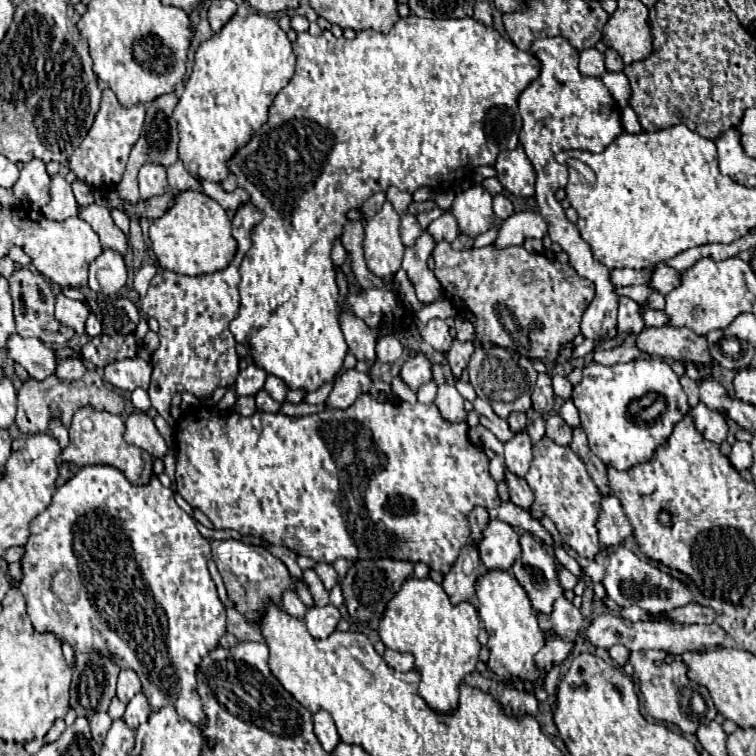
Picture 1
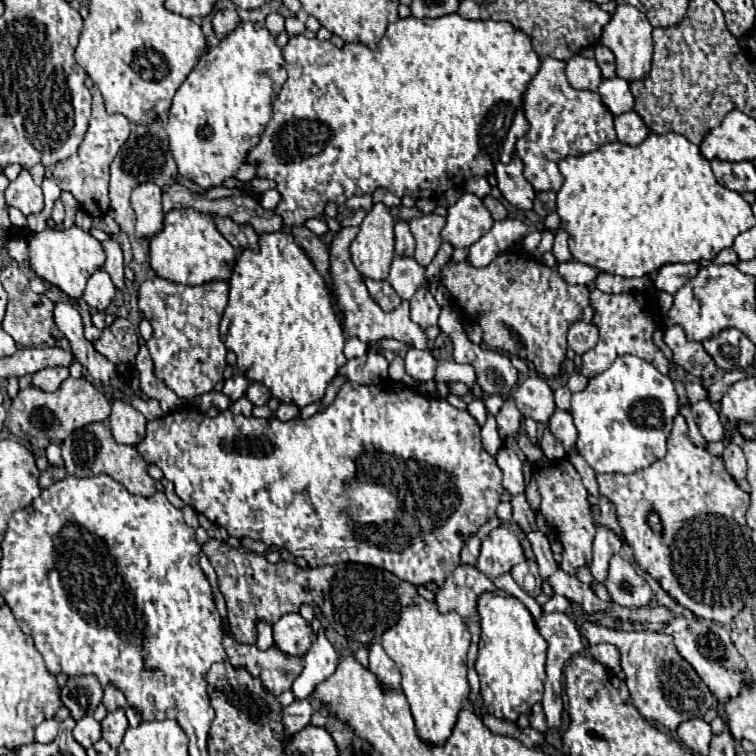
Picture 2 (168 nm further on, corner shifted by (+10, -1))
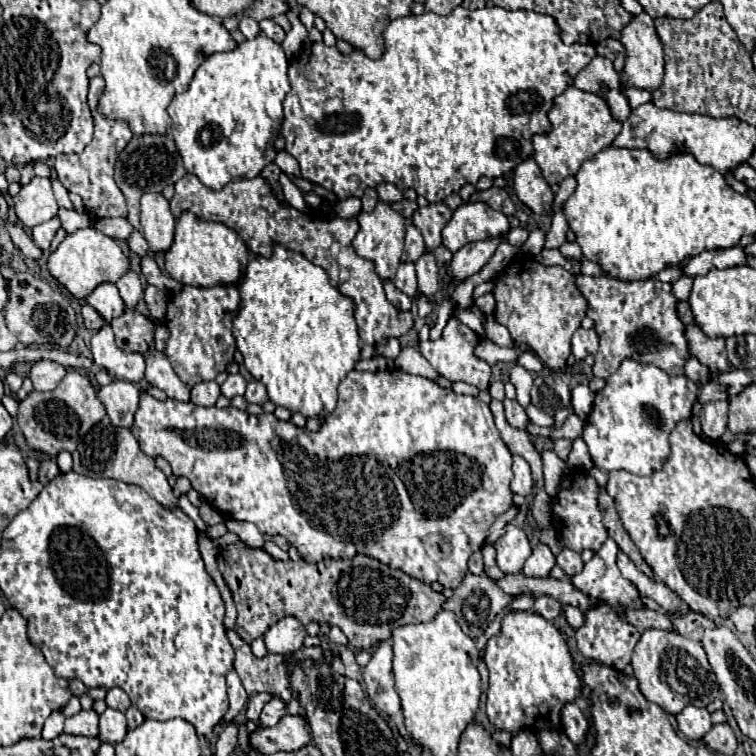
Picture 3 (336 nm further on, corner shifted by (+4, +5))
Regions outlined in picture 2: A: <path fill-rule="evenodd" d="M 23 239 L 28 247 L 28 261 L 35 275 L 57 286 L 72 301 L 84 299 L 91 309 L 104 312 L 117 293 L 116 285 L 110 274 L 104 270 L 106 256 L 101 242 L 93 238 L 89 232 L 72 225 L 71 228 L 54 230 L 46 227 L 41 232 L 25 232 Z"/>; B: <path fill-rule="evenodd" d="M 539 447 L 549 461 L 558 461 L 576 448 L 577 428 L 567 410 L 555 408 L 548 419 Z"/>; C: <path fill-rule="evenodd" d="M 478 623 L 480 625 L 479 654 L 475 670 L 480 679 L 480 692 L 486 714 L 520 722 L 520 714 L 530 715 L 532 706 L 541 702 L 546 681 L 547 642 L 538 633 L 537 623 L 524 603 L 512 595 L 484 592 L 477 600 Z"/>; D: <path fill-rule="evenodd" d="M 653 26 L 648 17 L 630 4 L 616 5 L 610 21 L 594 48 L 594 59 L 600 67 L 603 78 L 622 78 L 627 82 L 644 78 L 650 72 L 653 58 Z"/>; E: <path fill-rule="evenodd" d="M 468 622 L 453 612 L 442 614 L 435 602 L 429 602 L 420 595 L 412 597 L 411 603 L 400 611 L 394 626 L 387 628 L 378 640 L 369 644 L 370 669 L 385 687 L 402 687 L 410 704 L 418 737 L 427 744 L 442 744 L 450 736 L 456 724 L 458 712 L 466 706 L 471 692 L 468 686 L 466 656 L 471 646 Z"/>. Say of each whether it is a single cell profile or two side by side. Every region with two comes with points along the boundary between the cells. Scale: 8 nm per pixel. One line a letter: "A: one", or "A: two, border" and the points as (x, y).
A: two, border (103, 267), (98, 267), (87, 278), (81, 297)
B: two, border (548, 427), (549, 431), (567, 452)
C: one
D: two, border (599, 43), (605, 45), (611, 51), (614, 57), (616, 76)
E: two, border (378, 640), (383, 651), (399, 669), (401, 686)

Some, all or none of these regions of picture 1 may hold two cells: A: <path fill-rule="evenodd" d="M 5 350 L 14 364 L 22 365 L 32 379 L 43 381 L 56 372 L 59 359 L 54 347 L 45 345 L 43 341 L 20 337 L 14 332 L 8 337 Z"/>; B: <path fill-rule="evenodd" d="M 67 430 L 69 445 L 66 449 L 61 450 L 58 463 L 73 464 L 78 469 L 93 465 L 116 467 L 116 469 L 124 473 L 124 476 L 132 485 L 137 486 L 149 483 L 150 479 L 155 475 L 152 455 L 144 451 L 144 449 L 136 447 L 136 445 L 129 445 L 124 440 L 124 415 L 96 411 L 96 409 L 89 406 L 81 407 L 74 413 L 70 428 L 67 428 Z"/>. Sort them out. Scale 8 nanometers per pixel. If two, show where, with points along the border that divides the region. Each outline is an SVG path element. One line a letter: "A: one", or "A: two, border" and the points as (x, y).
A: one
B: one

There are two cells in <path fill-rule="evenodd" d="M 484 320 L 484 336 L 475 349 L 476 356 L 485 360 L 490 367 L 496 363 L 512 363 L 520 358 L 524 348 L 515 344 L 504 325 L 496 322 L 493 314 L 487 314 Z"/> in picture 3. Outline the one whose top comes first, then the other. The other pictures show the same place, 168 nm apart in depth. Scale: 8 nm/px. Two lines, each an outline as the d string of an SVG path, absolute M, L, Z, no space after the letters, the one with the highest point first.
M487 314L484 320L484 336L497 346L512 347L514 344L509 330L504 325L496 322L493 314Z
M480 339L478 347L475 349L476 356L485 360L490 367L496 363L512 363L520 358L524 348L519 344L513 344L512 347L497 346L494 342L487 339Z

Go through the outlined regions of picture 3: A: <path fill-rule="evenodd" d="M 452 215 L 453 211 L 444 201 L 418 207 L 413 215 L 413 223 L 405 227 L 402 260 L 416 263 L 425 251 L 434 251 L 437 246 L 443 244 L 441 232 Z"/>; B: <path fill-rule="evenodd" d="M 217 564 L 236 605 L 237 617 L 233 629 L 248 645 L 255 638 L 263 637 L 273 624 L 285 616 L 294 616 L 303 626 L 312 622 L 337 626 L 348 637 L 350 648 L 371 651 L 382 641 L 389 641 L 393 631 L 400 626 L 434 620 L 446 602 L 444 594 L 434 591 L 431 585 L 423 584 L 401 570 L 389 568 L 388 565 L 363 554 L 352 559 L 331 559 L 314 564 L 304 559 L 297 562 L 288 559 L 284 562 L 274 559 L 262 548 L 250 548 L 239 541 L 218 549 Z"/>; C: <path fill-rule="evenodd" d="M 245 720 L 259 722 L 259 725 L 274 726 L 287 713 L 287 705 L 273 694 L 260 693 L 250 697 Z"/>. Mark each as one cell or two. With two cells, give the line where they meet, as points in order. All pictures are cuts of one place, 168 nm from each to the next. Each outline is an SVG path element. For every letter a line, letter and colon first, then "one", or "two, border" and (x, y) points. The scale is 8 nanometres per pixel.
A: two, border (413, 223), (421, 234), (424, 247), (427, 250)
B: one
C: two, border (275, 697), (272, 697), (261, 708), (258, 714), (259, 721)

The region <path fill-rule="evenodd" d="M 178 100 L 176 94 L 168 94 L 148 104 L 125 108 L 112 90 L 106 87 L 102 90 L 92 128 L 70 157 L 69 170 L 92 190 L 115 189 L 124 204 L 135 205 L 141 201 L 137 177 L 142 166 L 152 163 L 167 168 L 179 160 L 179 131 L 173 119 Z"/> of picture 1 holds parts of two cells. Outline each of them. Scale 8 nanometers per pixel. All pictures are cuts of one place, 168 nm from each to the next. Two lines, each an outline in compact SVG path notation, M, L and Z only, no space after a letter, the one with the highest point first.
M106 87L102 90L99 110L96 112L92 128L70 157L69 170L75 173L78 181L83 181L92 187L92 190L114 189L122 180L130 150L140 137L144 120L145 104L131 108L122 107L116 95Z
M168 94L158 97L155 101L145 104L145 120L140 137L133 145L129 153L129 159L122 176L120 184L115 186L115 191L119 199L127 205L135 205L141 201L139 184L137 181L140 169L144 164L152 163L163 165L165 168L179 160L178 143L179 131L176 120L173 119L173 111L179 98L176 94Z

